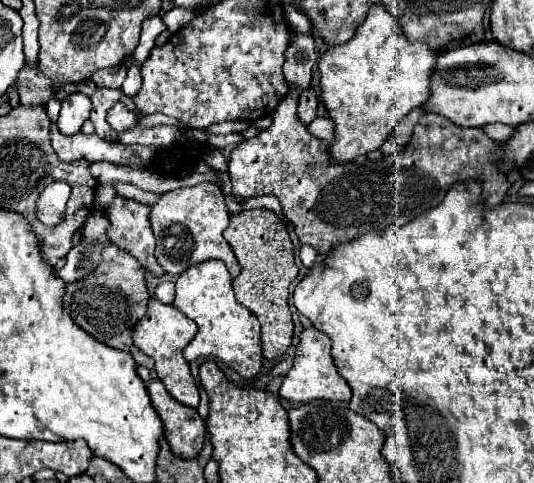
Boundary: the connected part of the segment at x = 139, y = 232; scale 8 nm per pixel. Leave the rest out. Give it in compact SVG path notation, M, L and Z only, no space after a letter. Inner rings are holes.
M116 195L104 213L110 223L106 235L114 245L134 255L138 263L154 277L162 277L164 269L154 257L154 237L148 221L150 209L150 205L144 205L136 199L124 199Z

